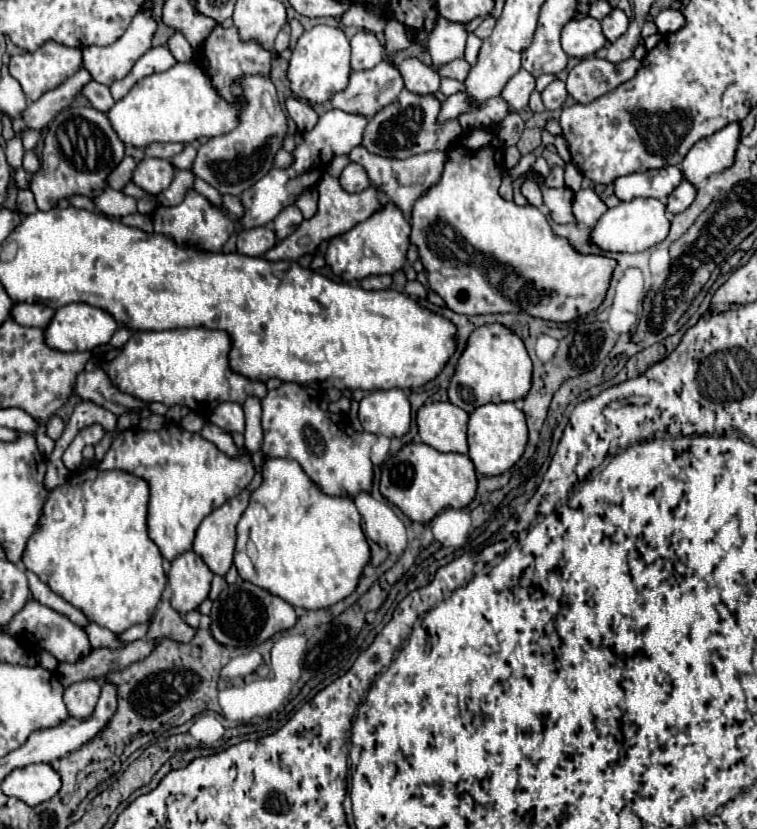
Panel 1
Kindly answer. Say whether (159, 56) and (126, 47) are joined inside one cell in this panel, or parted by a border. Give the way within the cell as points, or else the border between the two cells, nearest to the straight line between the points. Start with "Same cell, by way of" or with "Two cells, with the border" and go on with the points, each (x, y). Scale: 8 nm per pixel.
Two cells, with the border (110, 88), (114, 81), (124, 79), (136, 64), (136, 61), (151, 48)

